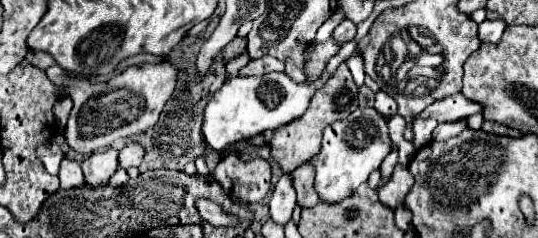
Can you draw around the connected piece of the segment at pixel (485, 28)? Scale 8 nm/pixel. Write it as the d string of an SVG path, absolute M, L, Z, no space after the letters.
M502 19L488 20L479 24L478 37L480 41L497 44L506 28L506 23Z

